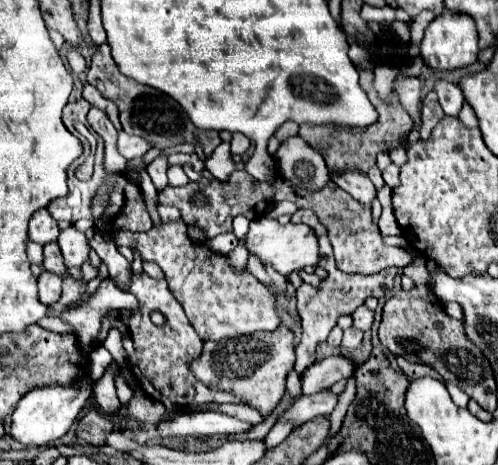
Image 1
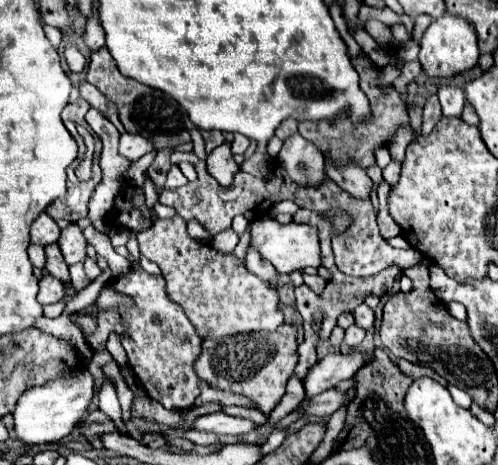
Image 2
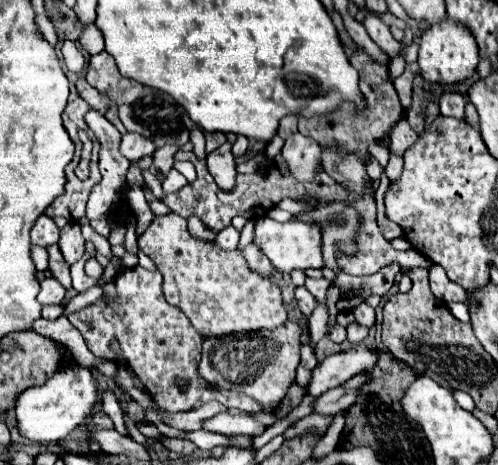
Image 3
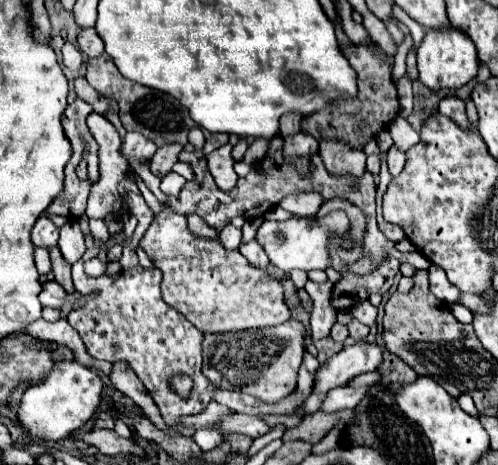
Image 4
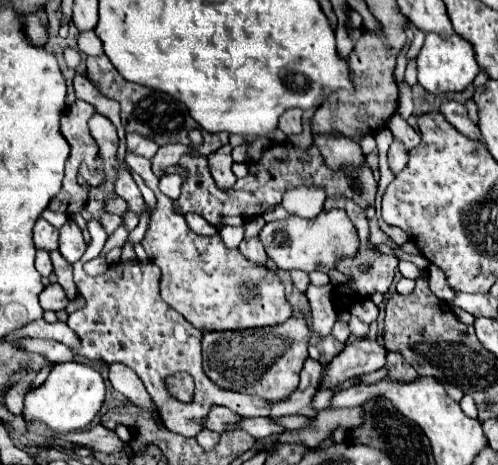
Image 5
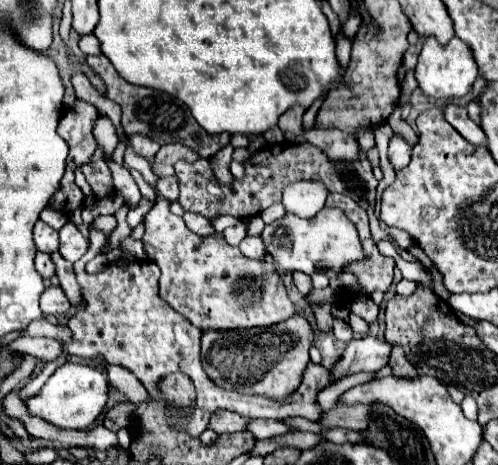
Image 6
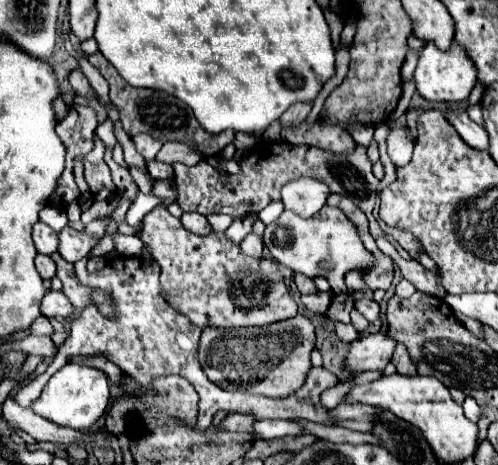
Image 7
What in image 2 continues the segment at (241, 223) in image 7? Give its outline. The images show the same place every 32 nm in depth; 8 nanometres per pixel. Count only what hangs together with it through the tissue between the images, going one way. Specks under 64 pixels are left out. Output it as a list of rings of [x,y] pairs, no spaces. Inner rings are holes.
[[[232,228],[216,234],[216,236],[210,240],[210,246],[212,246],[212,248],[218,248],[220,252],[226,252],[226,254],[232,252],[232,250],[236,248],[236,244],[238,244],[238,236],[236,236],[236,232],[234,232]]]

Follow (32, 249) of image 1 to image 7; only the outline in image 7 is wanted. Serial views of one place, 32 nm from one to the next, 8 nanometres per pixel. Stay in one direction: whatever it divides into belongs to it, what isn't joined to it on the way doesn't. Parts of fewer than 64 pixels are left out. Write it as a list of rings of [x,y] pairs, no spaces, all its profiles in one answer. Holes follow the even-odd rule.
[[[38,254],[38,256],[36,256],[36,270],[40,272],[42,278],[52,278],[52,276],[56,274],[56,264],[52,262],[50,256]]]

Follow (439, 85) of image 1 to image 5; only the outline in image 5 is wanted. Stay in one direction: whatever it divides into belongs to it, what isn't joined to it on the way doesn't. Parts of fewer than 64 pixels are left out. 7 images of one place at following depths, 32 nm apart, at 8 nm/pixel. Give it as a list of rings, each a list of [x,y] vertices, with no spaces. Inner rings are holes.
[[[446,100],[446,102],[442,102],[440,112],[442,112],[442,114],[446,116],[446,120],[452,122],[462,134],[480,140],[480,130],[478,130],[478,126],[476,126],[474,122],[470,122],[464,104],[460,104],[460,102],[456,102],[456,100]]]

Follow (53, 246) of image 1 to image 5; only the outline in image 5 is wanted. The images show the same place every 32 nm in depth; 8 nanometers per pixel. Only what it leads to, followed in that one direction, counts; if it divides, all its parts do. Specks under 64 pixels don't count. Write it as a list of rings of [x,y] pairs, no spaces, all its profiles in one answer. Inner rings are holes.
[[[52,250],[50,258],[52,258],[52,264],[54,264],[54,274],[58,278],[58,284],[64,288],[68,298],[76,298],[78,292],[76,292],[76,284],[72,280],[72,266],[60,256],[58,250]]]

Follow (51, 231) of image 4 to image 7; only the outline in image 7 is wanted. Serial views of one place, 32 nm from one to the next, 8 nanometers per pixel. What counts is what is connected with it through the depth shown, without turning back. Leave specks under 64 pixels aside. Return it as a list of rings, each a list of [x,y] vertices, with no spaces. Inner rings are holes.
[[[36,222],[34,224],[32,236],[34,236],[36,250],[40,254],[52,254],[52,252],[58,250],[58,234],[50,226],[46,226],[44,222]]]

